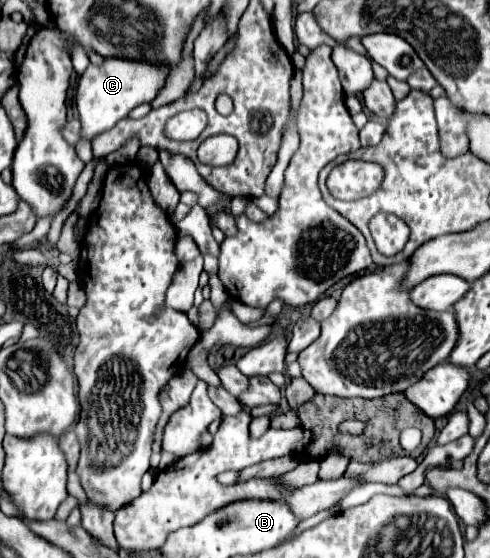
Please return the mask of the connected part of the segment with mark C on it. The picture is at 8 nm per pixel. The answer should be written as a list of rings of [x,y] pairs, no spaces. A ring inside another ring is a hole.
[[[104,58],[104,62],[98,66],[90,64],[78,82],[78,114],[82,122],[82,138],[92,140],[96,134],[126,118],[132,108],[144,102],[152,102],[164,88],[168,72],[170,70],[162,68],[160,64],[122,58]]]

